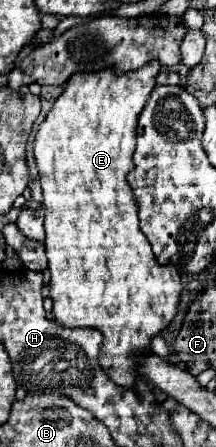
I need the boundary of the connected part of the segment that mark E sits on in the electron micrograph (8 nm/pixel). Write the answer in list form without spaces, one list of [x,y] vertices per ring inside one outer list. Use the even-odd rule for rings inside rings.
[[[149,61],[145,67],[121,75],[115,73],[115,69],[73,73],[45,121],[39,125],[35,137],[55,321],[63,327],[99,329],[105,337],[101,345],[101,365],[109,371],[109,377],[123,387],[133,385],[137,375],[135,361],[129,359],[129,355],[149,351],[149,339],[169,325],[177,313],[181,297],[179,271],[173,263],[161,265],[151,251],[151,245],[139,227],[139,205],[127,181],[127,173],[135,169],[133,149],[137,141],[137,119],[155,87],[159,69],[159,61]]]

